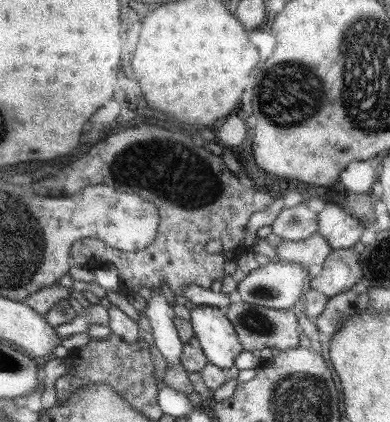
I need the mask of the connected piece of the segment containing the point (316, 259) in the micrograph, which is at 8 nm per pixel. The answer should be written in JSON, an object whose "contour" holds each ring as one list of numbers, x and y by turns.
{"contour":[[318,232,305,240,283,240,276,247,281,261,302,264,312,269,320,267,332,251,329,242]]}

